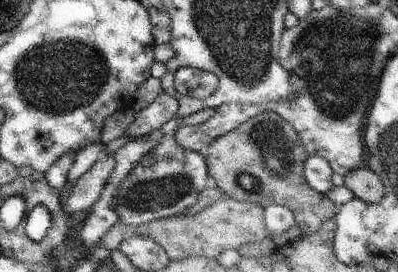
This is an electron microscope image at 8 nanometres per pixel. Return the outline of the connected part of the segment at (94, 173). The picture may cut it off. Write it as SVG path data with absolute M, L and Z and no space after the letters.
M113 155L100 157L94 166L76 181L72 195L64 208L68 216L76 212L88 212L92 208L92 205L101 197L115 166L116 159Z

